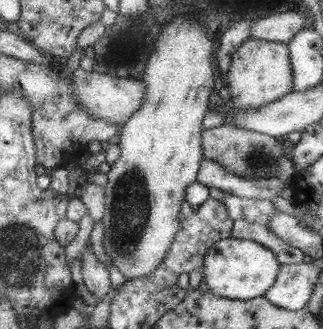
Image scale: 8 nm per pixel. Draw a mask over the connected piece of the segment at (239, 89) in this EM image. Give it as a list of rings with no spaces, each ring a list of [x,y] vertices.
[[[248,39],[233,54],[227,75],[231,103],[240,110],[258,110],[284,98],[295,88],[293,60],[286,43],[264,39]]]

